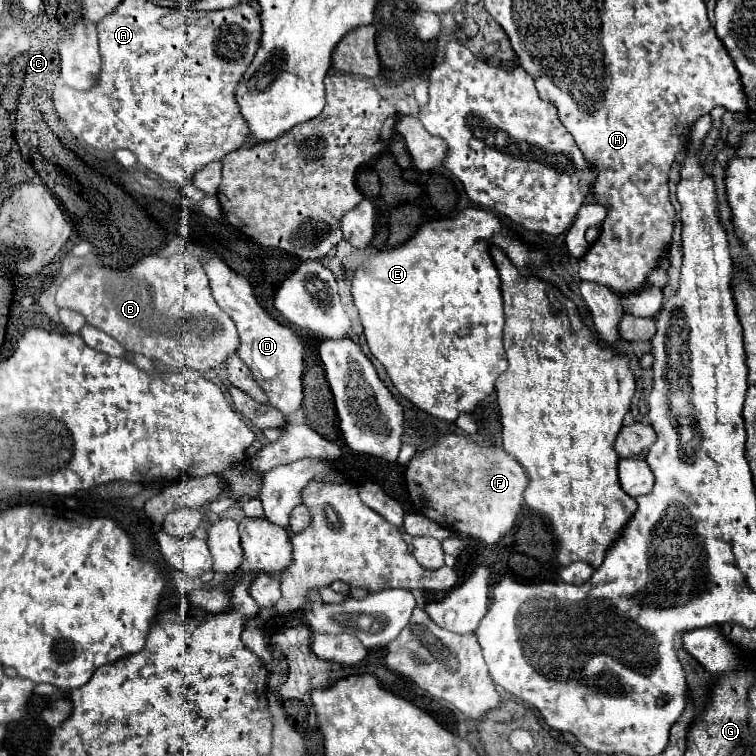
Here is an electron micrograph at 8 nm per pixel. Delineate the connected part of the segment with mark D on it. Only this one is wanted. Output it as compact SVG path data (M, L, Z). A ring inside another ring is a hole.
M215 257L203 259L203 267L211 281L215 301L237 325L237 333L239 333L239 341L241 341L239 357L251 369L255 381L265 391L269 403L273 407L277 407L283 415L295 413L297 409L301 409L301 403L303 403L301 377L303 377L303 369L305 369L305 363L303 363L305 347L303 347L299 335L293 329L271 319L263 311L263 307L257 303L249 281L243 275L231 271L221 259L215 259Z

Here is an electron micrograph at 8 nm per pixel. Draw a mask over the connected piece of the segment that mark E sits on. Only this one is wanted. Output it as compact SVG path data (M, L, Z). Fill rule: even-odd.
M469 207L469 209L463 209L457 217L433 219L433 221L423 223L415 231L415 235L409 241L405 241L403 245L399 245L399 247L373 251L371 257L353 275L351 293L353 293L355 307L359 309L359 317L361 317L363 329L365 329L365 339L367 339L367 345L369 345L371 353L385 365L387 375L391 377L393 385L397 387L397 391L403 397L407 397L419 409L423 409L423 411L427 411L433 417L443 419L443 421L455 421L459 417L459 413L471 413L477 407L477 403L481 403L485 397L489 397L493 393L497 377L507 369L507 357L505 357L505 349L503 349L503 297L501 297L501 279L499 279L499 271L495 267L495 261L491 257L491 249L493 247L503 249L513 263L521 263L521 273L535 275L537 269L541 269L543 263L547 261L547 253L543 249L535 249L535 247L523 243L511 229L507 229L505 225L501 225L501 219L493 211Z

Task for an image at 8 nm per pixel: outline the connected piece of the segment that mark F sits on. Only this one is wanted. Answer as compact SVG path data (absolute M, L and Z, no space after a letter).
M445 435L435 447L425 449L411 459L405 471L405 481L411 501L423 511L425 517L447 529L453 529L457 535L469 535L473 539L481 539L487 545L495 545L513 527L513 521L523 507L521 491L525 491L527 475L523 467L503 449L481 447L463 435Z

